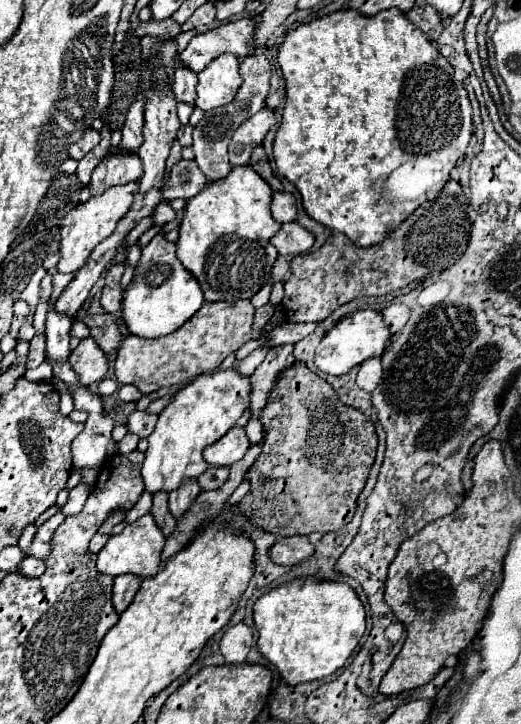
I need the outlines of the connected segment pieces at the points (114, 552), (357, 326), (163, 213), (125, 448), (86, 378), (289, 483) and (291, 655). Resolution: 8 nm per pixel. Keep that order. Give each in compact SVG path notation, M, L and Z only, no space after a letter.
M144 514L140 520L128 524L120 534L110 536L106 546L98 552L98 572L108 574L108 576L118 576L118 574L136 574L140 578L152 578L160 570L160 554L164 548L164 534L156 526L152 514Z
M358 310L344 320L340 320L318 344L314 364L318 370L332 374L332 376L342 376L348 374L354 366L360 366L364 360L370 360L372 356L382 356L388 342L392 338L390 328L382 320L382 312L376 310Z
M162 200L156 210L154 210L154 224L166 224L166 222L172 222L176 218L176 212L172 210L170 202L168 200Z
M126 434L120 442L118 442L118 452L120 454L128 454L128 452L132 452L132 450L136 450L136 446L138 446L138 436L136 434Z
M92 338L80 342L80 346L70 354L70 364L78 374L82 386L92 386L100 382L108 372L108 356Z
M294 362L276 378L268 402L260 414L264 444L256 462L246 472L250 492L240 502L246 518L274 536L296 536L312 532L332 532L346 526L356 510L356 500L366 484L368 472L376 458L378 436L374 424L356 408L346 406L336 396L336 390L316 376L304 362Z
M310 576L290 580L264 592L254 604L254 624L258 628L260 652L278 668L280 676L294 686L330 676L346 664L366 630L366 610L356 592L346 582L326 582Z

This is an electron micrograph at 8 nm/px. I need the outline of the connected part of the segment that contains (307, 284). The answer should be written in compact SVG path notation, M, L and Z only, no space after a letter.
M450 178L444 188L432 198L426 200L422 206L418 206L394 232L390 232L380 244L372 248L358 248L340 232L334 232L322 248L316 252L306 252L294 256L290 262L292 276L286 280L284 298L282 298L282 314L288 322L322 322L326 316L330 316L338 306L360 298L360 296L382 296L388 292L394 292L398 288L408 286L414 280L424 280L428 276L440 274L442 270L450 268L466 250L468 236L470 236L470 222L468 222L468 198L464 194L464 188L458 180Z

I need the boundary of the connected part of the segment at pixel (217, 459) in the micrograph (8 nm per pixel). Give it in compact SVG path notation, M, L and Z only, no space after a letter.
M236 426L224 438L220 438L218 444L212 444L204 450L204 460L210 466L232 466L246 454L248 448L250 442L244 428Z

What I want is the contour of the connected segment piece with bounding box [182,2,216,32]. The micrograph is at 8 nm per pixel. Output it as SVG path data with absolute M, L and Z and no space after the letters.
M206 2L204 6L200 6L184 24L182 24L182 30L188 32L188 30L194 30L198 26L206 26L210 22L214 22L216 18L216 4L214 2Z

